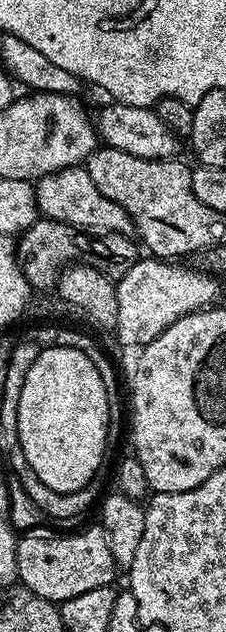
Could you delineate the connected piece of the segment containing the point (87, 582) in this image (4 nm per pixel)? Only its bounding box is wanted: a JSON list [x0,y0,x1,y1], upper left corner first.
[17,527,119,603]

